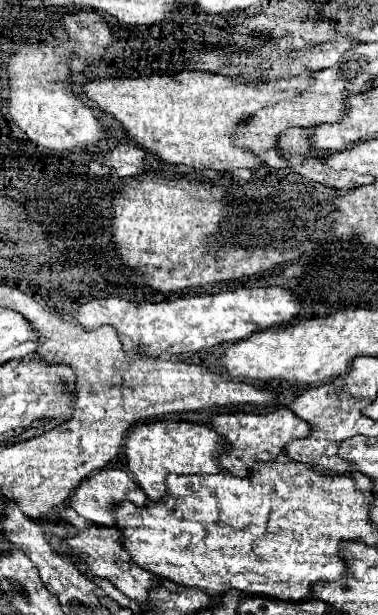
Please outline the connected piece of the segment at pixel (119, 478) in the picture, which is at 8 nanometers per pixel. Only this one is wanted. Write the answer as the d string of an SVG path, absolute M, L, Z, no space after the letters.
M102 468L98 472L94 472L92 476L84 478L82 484L74 490L74 494L70 496L68 504L70 508L80 514L82 518L86 518L88 522L94 524L102 524L102 526L112 526L114 524L114 516L112 516L112 506L118 502L134 502L136 506L146 504L146 496L142 492L142 488L138 488L138 484L128 476L128 472L120 470L120 468Z

